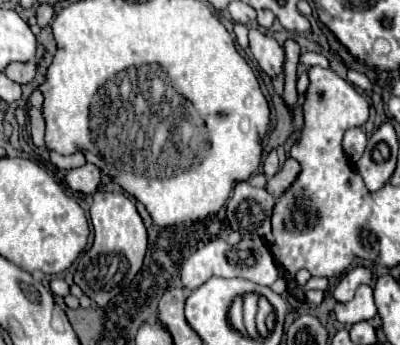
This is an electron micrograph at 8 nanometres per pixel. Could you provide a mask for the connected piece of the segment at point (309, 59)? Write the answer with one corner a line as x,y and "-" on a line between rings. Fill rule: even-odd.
303,53
303,55
301,55
301,65
305,65
305,67
309,69
309,67
313,67
314,65
329,67
331,63
329,63
329,59
327,59
325,55
321,55
321,53

